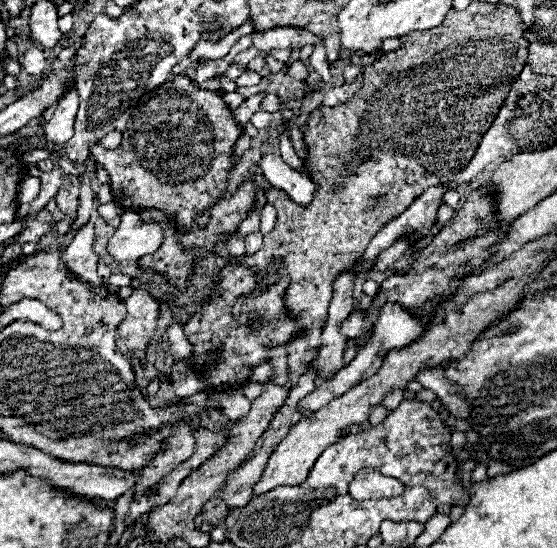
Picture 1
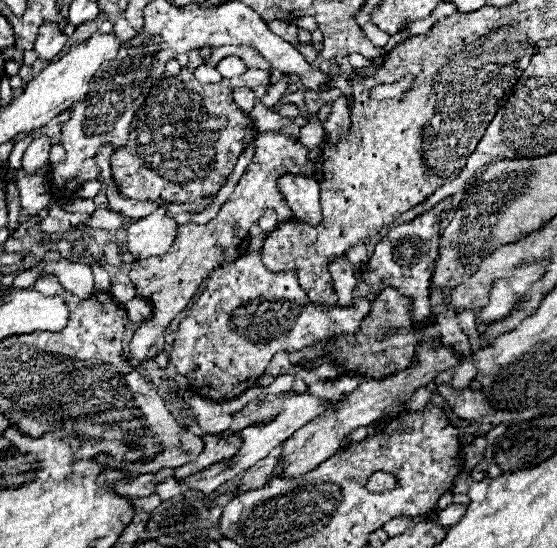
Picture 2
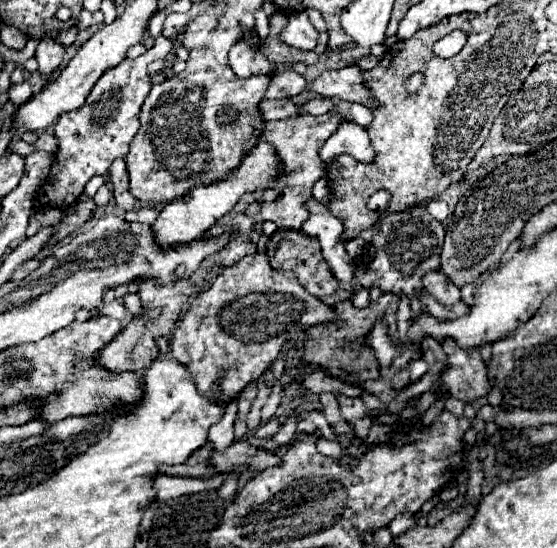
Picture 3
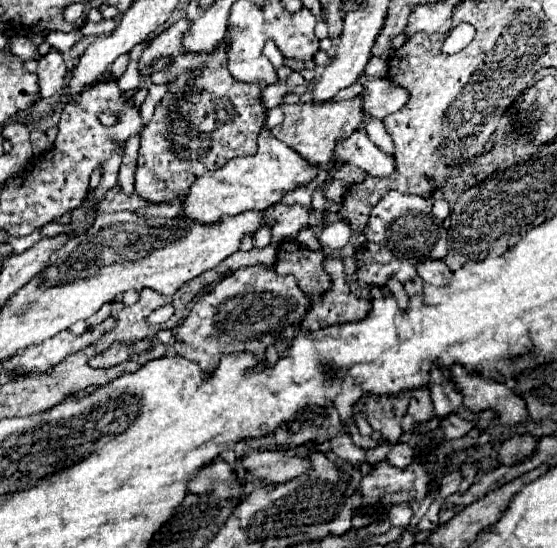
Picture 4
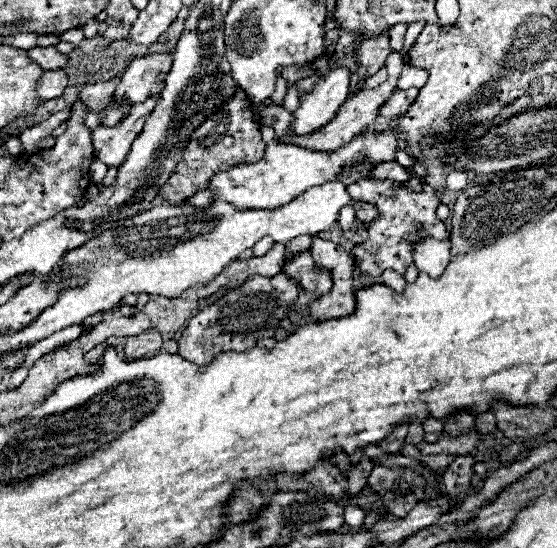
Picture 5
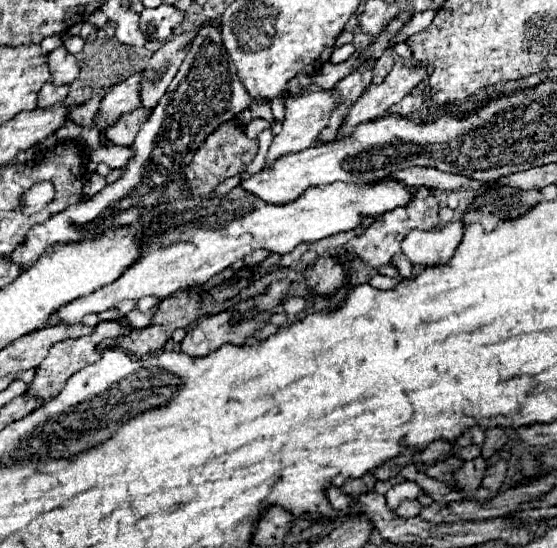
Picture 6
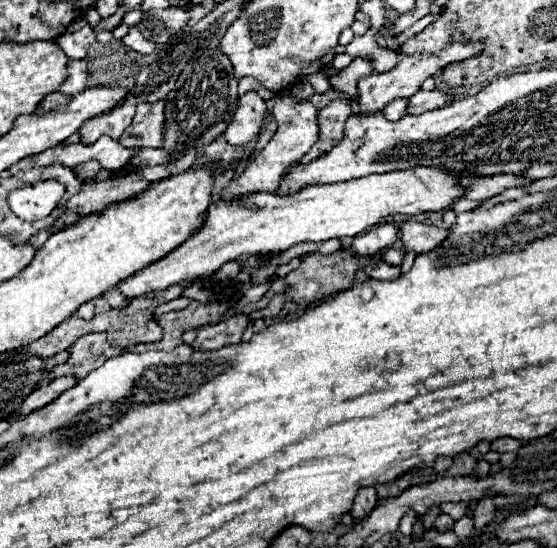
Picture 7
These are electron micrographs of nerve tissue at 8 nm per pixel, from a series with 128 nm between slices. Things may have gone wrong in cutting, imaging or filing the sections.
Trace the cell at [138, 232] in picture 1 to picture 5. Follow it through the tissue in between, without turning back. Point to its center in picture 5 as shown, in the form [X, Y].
[287, 171]

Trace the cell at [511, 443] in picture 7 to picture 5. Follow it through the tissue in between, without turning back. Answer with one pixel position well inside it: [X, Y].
[485, 422]

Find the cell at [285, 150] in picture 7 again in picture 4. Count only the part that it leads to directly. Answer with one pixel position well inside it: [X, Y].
[361, 27]

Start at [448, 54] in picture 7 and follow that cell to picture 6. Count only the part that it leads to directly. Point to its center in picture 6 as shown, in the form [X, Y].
[374, 103]

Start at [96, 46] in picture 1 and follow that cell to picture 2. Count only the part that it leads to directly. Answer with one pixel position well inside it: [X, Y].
[106, 115]

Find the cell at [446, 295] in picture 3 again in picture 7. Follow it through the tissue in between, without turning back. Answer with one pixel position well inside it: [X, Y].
[417, 237]

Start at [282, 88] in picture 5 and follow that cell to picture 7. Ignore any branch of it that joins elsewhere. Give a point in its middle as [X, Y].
[260, 223]

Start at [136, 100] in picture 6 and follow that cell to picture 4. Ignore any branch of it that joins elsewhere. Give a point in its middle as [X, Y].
[194, 133]

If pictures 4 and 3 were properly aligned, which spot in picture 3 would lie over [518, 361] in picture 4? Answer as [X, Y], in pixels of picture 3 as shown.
[518, 361]

